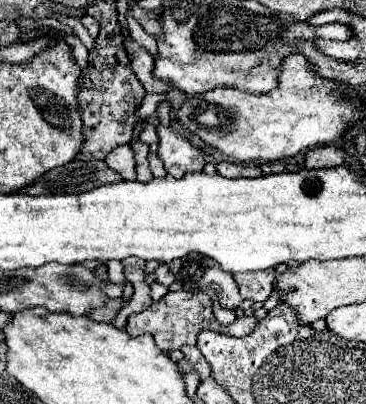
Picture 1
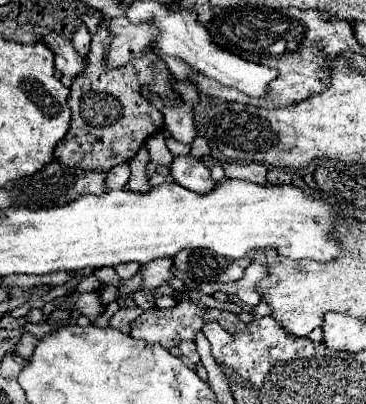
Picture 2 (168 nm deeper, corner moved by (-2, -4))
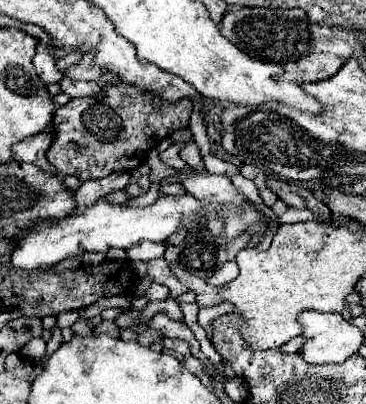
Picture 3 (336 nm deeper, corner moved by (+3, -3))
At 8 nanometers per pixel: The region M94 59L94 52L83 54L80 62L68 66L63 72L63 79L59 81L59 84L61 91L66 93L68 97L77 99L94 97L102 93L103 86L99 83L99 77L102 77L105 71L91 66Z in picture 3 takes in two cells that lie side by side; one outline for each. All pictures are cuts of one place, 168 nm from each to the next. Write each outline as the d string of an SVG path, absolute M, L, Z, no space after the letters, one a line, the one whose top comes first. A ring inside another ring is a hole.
M94 52L83 54L80 62L76 63L76 65L68 66L66 71L63 72L63 76L70 78L70 80L99 81L99 77L102 77L105 71L91 66L94 59Z
M63 76L63 79L59 81L59 84L61 85L61 91L66 93L66 95L72 99L98 96L102 93L103 88L97 80L70 80L70 78L66 76Z

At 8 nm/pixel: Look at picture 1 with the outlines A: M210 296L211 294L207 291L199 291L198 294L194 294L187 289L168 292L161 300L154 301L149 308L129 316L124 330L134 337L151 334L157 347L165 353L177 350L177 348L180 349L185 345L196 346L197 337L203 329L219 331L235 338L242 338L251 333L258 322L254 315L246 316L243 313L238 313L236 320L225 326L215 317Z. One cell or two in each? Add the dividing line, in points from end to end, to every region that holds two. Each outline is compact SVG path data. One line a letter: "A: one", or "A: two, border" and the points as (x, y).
A: one

